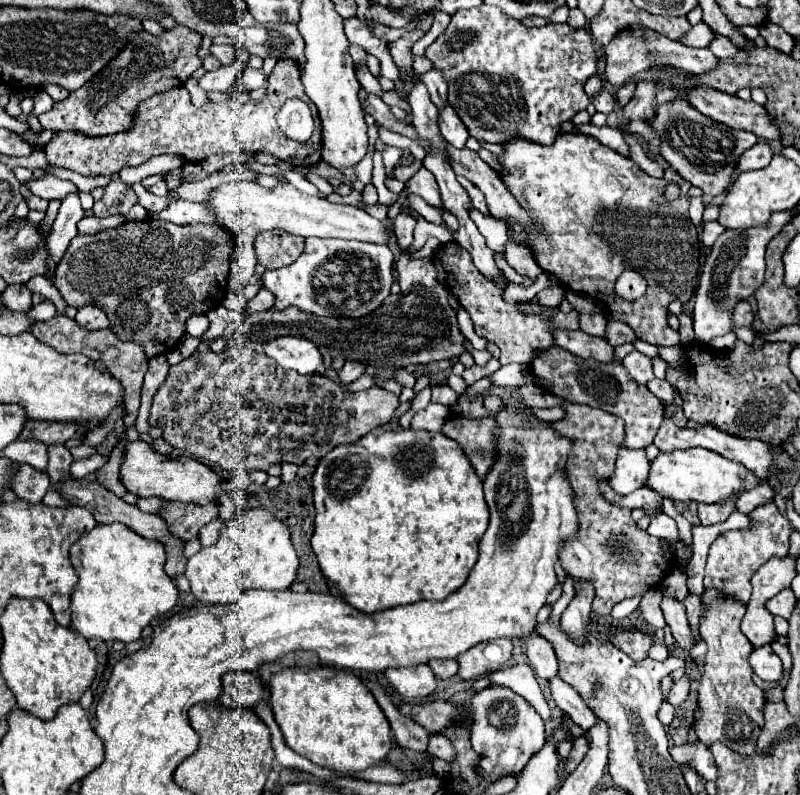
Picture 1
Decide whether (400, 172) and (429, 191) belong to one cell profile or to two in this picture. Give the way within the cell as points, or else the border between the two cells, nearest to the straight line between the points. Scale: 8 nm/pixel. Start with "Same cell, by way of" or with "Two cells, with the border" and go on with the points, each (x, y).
Two cells, with the border (406, 183), (423, 167)

